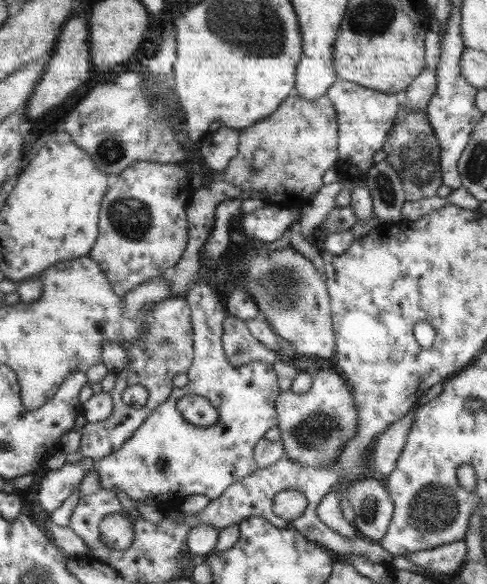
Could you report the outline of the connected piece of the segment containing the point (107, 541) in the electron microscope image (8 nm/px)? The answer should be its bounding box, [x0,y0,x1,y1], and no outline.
[99,511,134,550]

